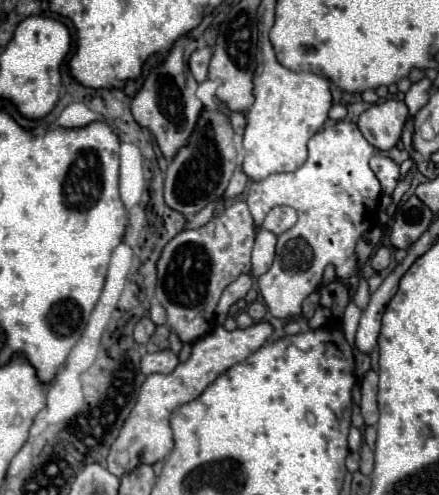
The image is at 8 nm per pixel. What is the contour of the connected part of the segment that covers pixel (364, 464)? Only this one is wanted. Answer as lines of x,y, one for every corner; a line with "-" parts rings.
363,444
361,446
361,474
369,476
371,472
373,472
373,450
367,444

